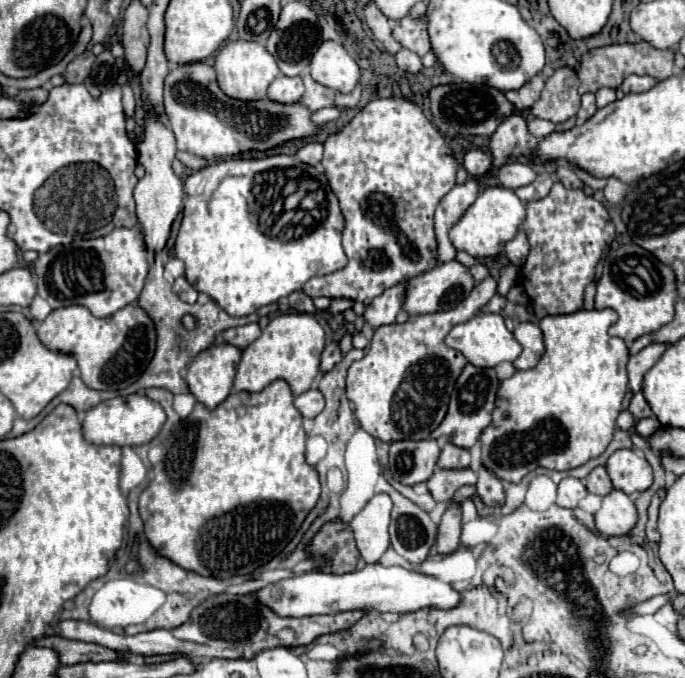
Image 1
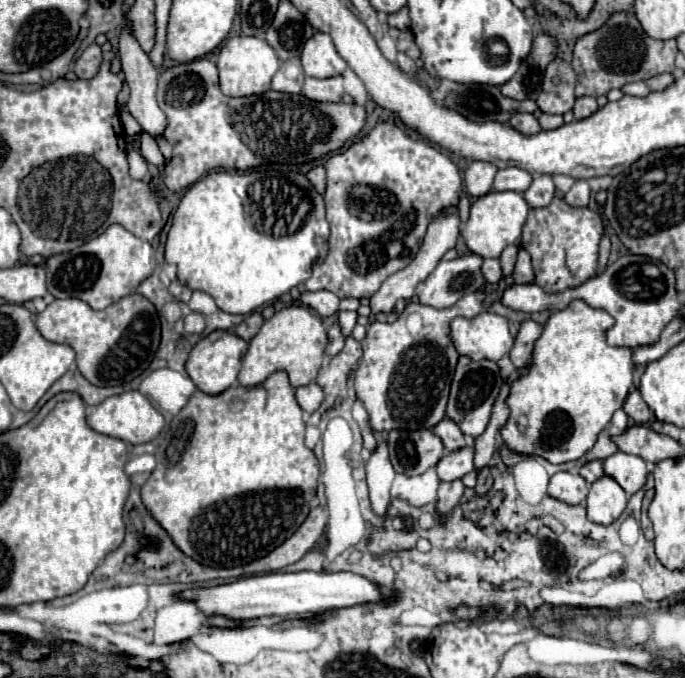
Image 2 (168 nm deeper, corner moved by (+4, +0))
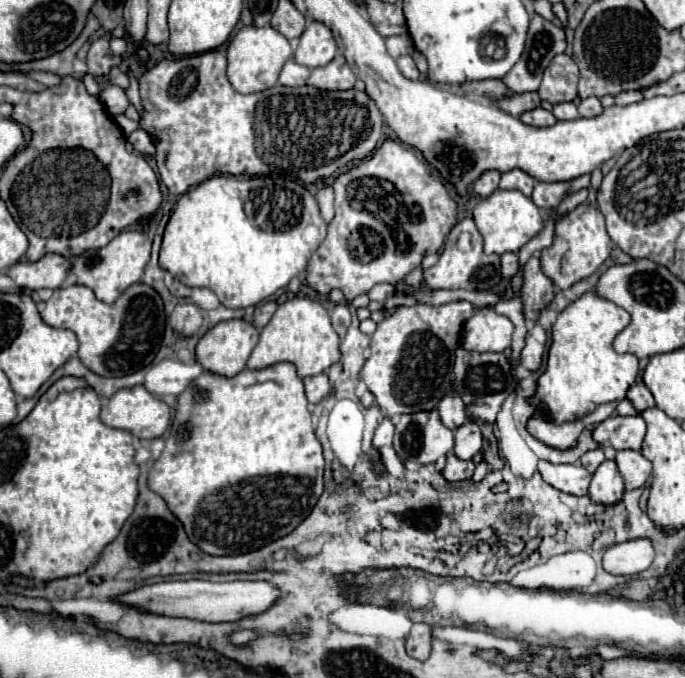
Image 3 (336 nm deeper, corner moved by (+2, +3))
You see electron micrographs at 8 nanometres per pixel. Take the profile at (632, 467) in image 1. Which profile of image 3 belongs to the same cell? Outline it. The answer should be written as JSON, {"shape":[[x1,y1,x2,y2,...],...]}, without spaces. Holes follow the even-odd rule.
{"shape":[[617,451,615,461,625,479,625,489,643,487,651,475,651,463,641,455,641,451]]}

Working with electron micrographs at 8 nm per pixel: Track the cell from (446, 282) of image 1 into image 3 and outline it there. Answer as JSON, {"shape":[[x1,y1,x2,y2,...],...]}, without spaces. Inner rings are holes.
{"shape":[[463,219,451,229,445,241,445,247,439,255,439,261,431,269,427,269,423,277,429,289,469,289,469,291,497,291,499,289,501,291,501,283,503,283,499,255,483,253,483,237,477,231,473,219],[461,235,469,235,469,245,465,249,459,247]]}

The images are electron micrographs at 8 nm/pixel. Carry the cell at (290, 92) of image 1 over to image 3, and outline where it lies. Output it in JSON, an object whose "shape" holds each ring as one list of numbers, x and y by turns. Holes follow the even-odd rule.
{"shape":[[289,59,289,61,285,63,281,75,279,75,279,83,281,83,281,85,287,85,287,87,301,87,301,85,307,83,309,73,311,73,309,67,299,65,299,63,295,63,293,59]]}

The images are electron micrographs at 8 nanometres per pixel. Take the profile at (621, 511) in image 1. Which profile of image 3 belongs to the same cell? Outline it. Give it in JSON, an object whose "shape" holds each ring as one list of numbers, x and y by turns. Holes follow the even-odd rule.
{"shape":[[605,459,591,481,591,499,601,505,613,505,621,499,625,487,623,487,623,477,615,465,613,459]]}

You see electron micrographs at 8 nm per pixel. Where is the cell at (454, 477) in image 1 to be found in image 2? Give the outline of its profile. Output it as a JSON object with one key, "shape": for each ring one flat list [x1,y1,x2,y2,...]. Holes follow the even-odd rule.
{"shape":[[461,448,457,452,445,454,437,464,437,476,441,482,461,480,473,470,473,448]]}

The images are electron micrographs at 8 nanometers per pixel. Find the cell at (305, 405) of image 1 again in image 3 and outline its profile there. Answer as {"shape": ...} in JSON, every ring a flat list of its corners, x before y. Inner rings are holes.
{"shape":[[327,373,321,375,313,375,313,377,305,377,305,395,309,403,319,403,323,397,327,397,331,393,331,385,327,379]]}

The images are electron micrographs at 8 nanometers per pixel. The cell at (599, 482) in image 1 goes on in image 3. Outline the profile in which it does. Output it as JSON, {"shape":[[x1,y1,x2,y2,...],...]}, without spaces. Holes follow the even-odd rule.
{"shape":[[595,449,595,451,589,451,589,453,585,453,585,455,581,455,581,465,589,471,589,473,595,473,595,469,601,465,601,461,605,459,605,455,603,455,603,449]]}

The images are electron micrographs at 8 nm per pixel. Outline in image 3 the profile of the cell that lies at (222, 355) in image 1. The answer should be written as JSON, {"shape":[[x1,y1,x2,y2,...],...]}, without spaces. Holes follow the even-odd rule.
{"shape":[[221,321,199,339,197,361,207,371,219,373,223,377,233,377,245,369,257,341,259,331,251,321]]}

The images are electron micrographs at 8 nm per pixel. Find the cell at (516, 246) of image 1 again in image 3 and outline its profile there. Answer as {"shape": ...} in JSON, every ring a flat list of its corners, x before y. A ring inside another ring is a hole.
{"shape":[[533,255,523,267,523,285,521,285,521,303,523,317,527,321,537,321,541,311,555,299,553,281,541,271,539,257]]}

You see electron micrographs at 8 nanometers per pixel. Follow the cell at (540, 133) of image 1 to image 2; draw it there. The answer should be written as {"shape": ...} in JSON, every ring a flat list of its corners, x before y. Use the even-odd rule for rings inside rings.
{"shape":[[541,114,539,116,539,124,543,130,553,130,563,126,563,116,551,116,551,114]]}

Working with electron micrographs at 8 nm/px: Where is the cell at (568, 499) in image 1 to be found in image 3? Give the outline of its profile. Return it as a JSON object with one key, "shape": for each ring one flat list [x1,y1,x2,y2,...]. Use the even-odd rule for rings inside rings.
{"shape":[[539,461,537,469,543,475,543,479,549,485,553,485,555,489,571,493,571,495,587,495,587,489,591,483,591,473,583,465,579,465,579,463,553,465,549,461]]}

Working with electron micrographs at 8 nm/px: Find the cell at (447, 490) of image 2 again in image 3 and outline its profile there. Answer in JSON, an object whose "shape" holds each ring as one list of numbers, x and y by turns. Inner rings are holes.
{"shape":[[449,453,447,465,443,469,443,477,447,477,447,481,463,481,463,479,471,479,473,471,475,471,475,463,471,459,463,461,457,459,455,453]]}

